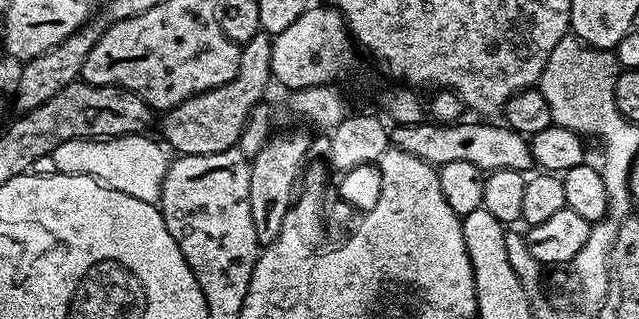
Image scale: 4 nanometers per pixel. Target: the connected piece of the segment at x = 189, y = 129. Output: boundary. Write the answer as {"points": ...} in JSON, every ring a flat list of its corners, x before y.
{"points":[[261,30,256,39,247,43,247,51,240,62,240,75,214,90,206,90,197,96,191,96,181,102,177,108,169,108,163,113,164,121,160,124,159,135,163,143,173,153,181,156,194,154,218,154,222,150,237,147,239,136,246,126,247,116,255,110,256,105,265,99,264,91,270,83,272,40,267,32]]}

